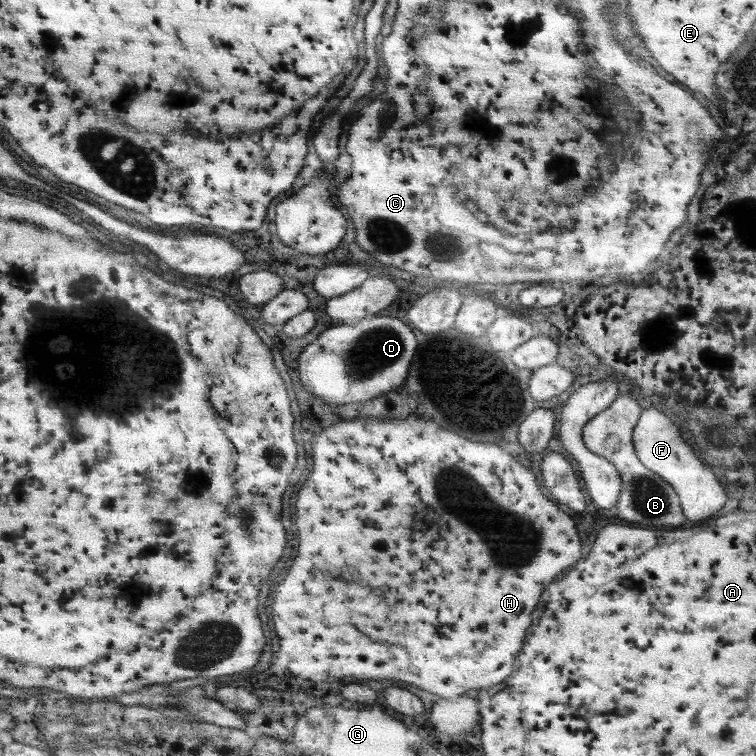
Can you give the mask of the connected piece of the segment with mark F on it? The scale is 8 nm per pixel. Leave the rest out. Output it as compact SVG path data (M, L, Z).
M645 408L643 412L640 411L639 418L633 427L631 438L633 451L641 461L641 464L645 466L645 469L651 470L651 472L654 472L658 477L661 477L667 482L667 484L672 486L672 489L678 496L681 512L685 514L687 520L701 520L701 518L713 516L713 514L725 504L725 500L727 500L725 490L719 486L719 482L717 482L717 478L713 476L713 472L707 470L707 468L695 458L695 454L691 452L691 448L689 448L689 446L683 442L683 438L679 436L677 426L671 424L671 420L669 420L667 416L663 416L659 410L655 410L655 408Z

